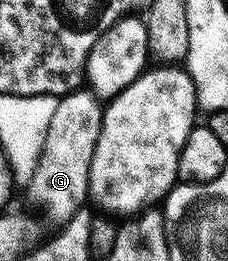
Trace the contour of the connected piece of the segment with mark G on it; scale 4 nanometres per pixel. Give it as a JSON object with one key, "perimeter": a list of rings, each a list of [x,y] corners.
{"perimeter":[[[72,89],[56,100],[54,117],[46,129],[46,141],[36,162],[36,172],[26,191],[36,203],[50,211],[58,225],[67,223],[76,211],[85,206],[89,198],[88,178],[90,161],[94,157],[94,145],[102,129],[105,104],[91,89]]]}

